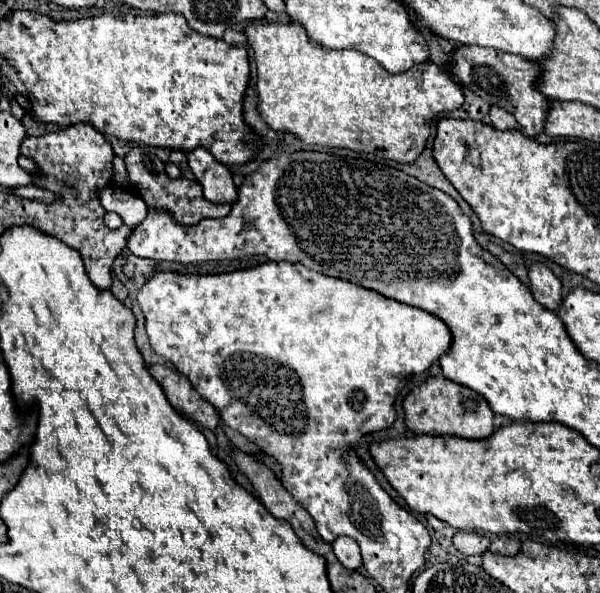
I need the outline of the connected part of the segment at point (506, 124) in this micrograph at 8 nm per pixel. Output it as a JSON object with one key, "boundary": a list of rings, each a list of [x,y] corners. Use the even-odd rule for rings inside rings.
{"boundary":[[[490,107],[488,111],[488,121],[494,129],[498,131],[506,131],[506,129],[518,129],[518,123],[514,121],[514,117],[510,113],[506,113],[504,109],[498,107]]]}

